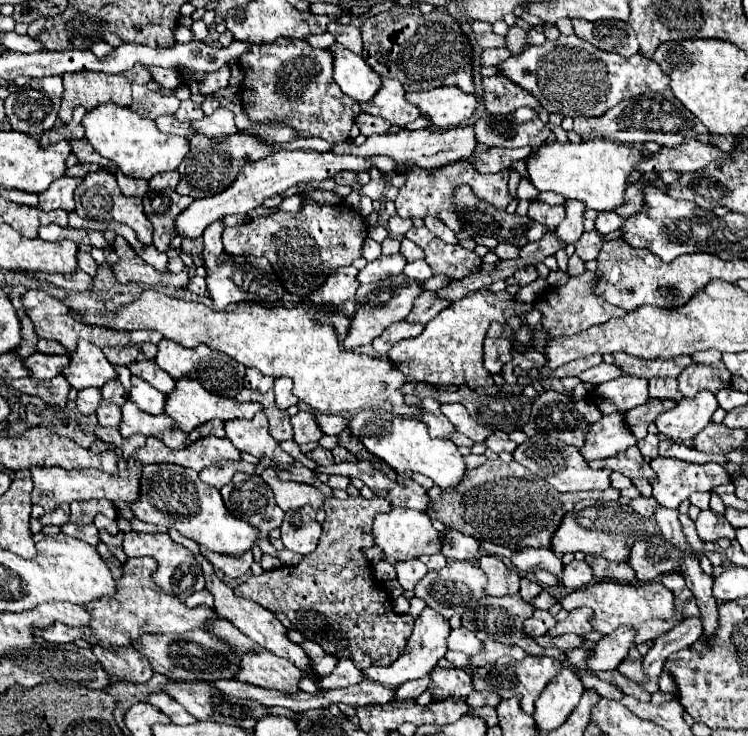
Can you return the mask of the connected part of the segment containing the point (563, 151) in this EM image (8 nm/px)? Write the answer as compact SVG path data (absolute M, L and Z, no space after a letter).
M593 139L593 141L553 141L543 143L539 149L525 157L525 167L531 183L537 191L553 191L565 199L581 201L585 207L595 211L613 211L623 205L623 193L627 189L627 175L635 169L643 153L623 143Z

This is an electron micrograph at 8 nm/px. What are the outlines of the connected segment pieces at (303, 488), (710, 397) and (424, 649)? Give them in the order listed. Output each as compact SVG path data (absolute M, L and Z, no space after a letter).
M267 467L261 473L263 481L271 487L275 495L277 507L285 509L299 509L303 505L311 505L313 509L321 509L325 495L319 487L315 485L305 485L305 483L293 483L293 481L281 481L275 473L273 467Z
M697 393L693 399L679 397L671 411L661 413L655 419L655 425L659 433L671 437L673 441L689 441L711 423L711 415L717 407L713 393Z
M423 609L423 613L419 615L419 619L415 621L415 629L413 629L413 635L409 637L407 641L407 647L403 651L403 655L389 667L367 667L363 669L361 673L365 675L365 679L371 679L371 681L377 681L381 683L383 687L391 687L391 689L397 689L401 687L403 683L407 681L413 681L413 679L421 679L425 675L431 673L431 669L439 663L439 659L445 655L447 651L447 645L445 645L445 637L449 635L449 621L437 613L433 613L431 609Z

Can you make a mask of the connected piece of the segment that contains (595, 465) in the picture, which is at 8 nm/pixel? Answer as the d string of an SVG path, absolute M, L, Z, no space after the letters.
M629 447L625 451L621 451L619 455L615 457L609 457L609 459L599 459L599 461L591 461L589 463L591 469L611 469L611 471L617 471L617 473L623 473L627 475L629 479L633 477L645 477L645 479L651 479L653 477L653 469L649 467L649 463L645 463L641 451L637 447Z

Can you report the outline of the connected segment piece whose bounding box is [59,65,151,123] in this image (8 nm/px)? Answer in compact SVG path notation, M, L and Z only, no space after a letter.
M135 65L129 73L121 73L121 75L109 75L109 73L95 73L95 71L79 71L79 73L69 73L63 75L63 95L61 95L61 109L59 109L59 119L63 123L71 121L71 113L77 105L83 105L85 109L93 109L101 103L113 101L117 105L125 105L129 107L133 97L131 97L131 85L139 83L145 85L151 81L151 73L143 67L143 65Z

